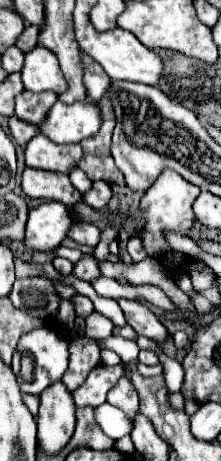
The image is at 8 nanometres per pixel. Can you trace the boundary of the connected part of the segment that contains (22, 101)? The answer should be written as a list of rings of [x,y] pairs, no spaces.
[[[22,91],[16,97],[16,117],[38,125],[44,119],[44,115],[48,113],[48,109],[54,105],[56,99],[58,99],[58,95],[52,91],[44,91],[44,93]]]

